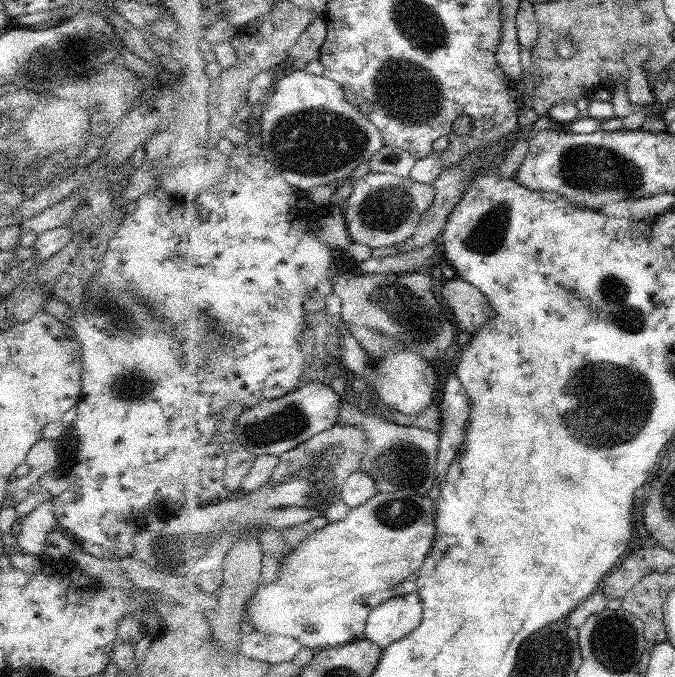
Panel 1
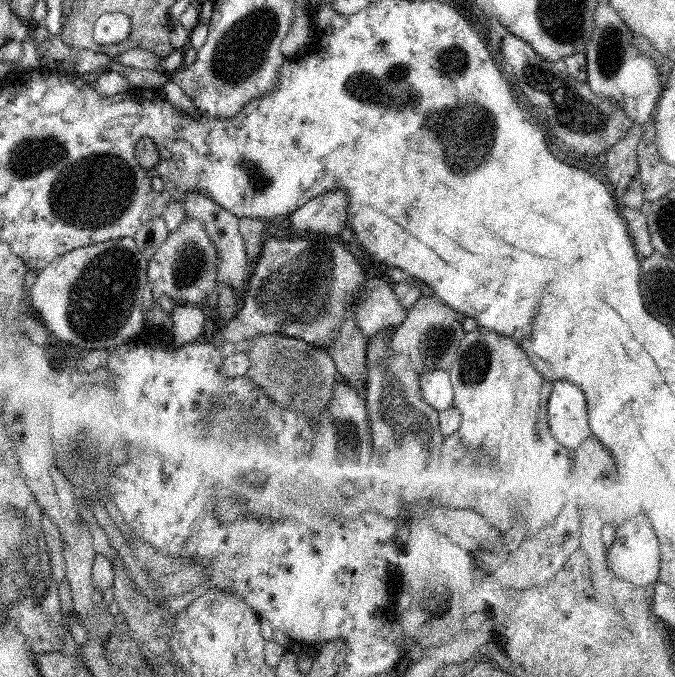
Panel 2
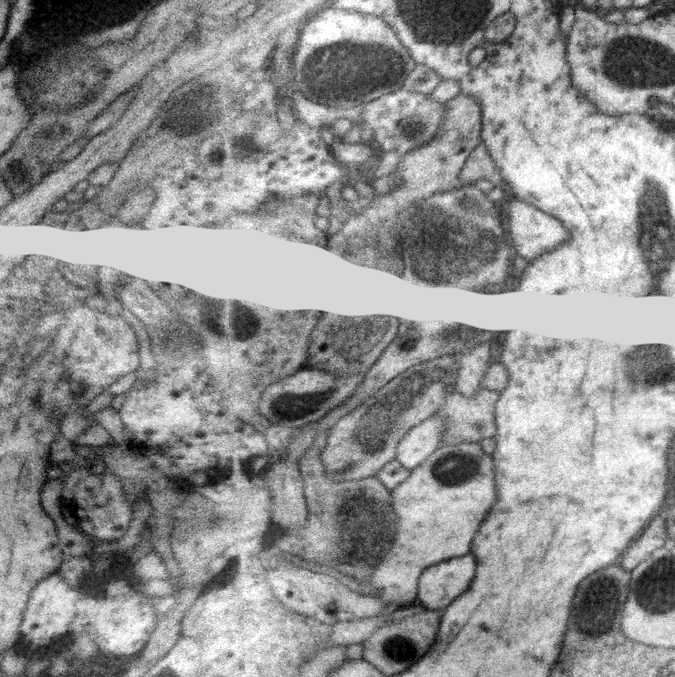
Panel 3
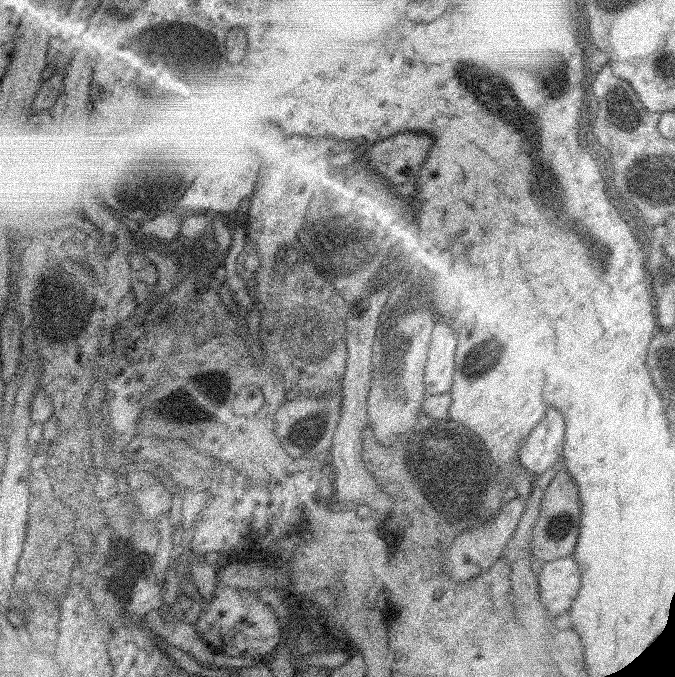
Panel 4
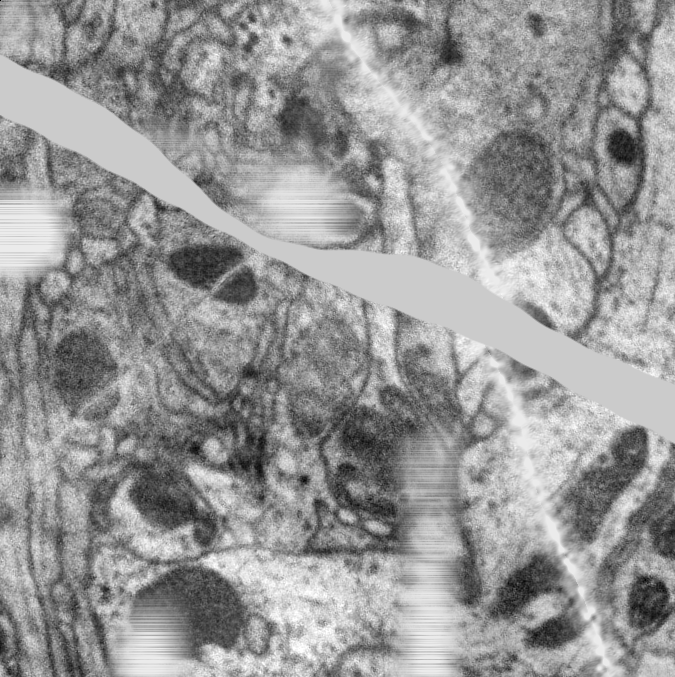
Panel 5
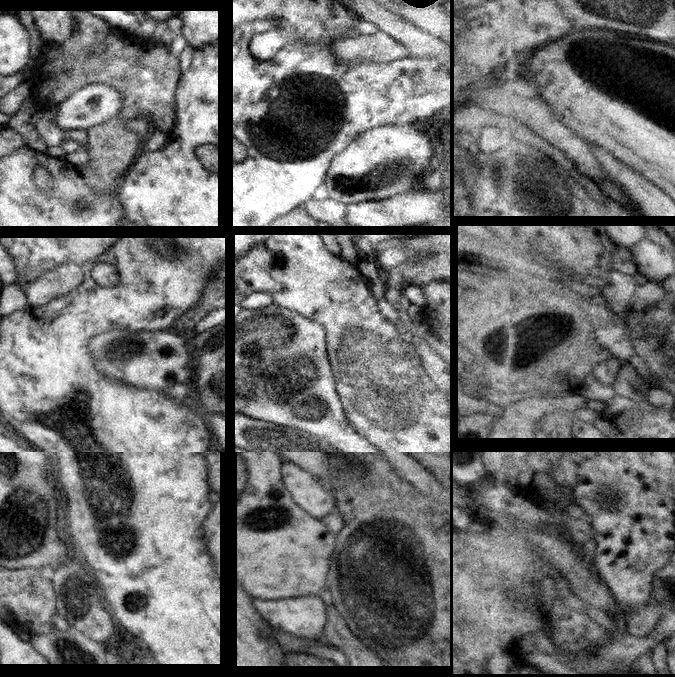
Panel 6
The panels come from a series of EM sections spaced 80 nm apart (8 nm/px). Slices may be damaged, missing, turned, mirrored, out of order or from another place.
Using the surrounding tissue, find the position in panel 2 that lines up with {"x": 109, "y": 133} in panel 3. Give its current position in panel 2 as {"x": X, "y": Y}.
{"x": 67, "y": 542}

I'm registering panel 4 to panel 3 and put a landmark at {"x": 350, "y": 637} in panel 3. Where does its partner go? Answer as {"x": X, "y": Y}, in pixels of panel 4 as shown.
{"x": 516, "y": 559}

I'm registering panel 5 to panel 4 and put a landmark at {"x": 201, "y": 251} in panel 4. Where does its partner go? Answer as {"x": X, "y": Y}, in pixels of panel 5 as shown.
{"x": 218, "y": 428}

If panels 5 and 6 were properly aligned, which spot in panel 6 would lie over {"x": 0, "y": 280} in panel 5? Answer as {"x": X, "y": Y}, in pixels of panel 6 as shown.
{"x": 665, "y": 202}

